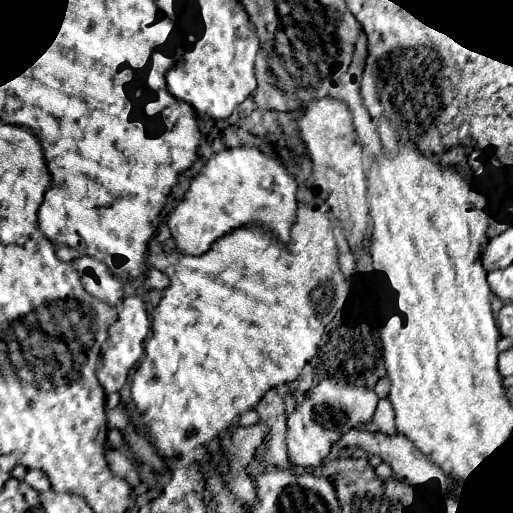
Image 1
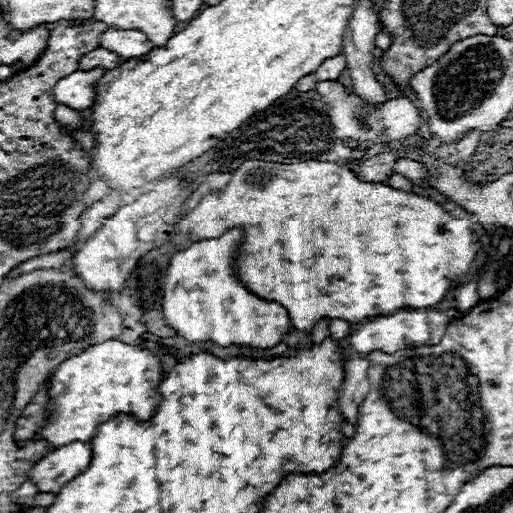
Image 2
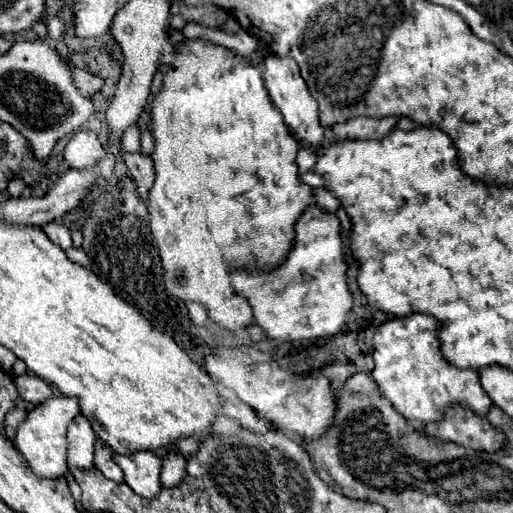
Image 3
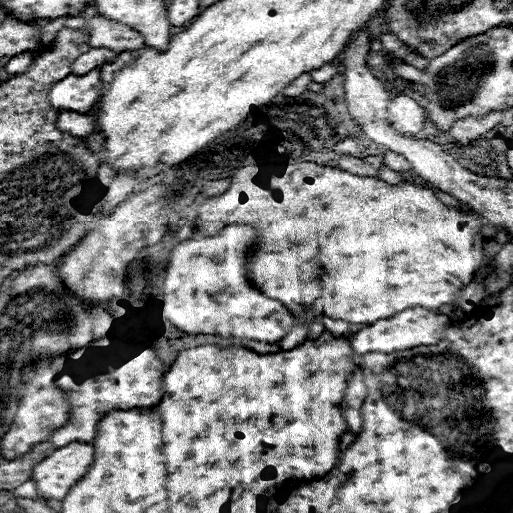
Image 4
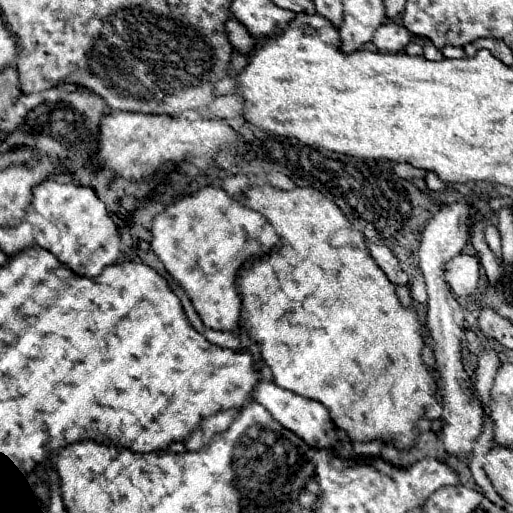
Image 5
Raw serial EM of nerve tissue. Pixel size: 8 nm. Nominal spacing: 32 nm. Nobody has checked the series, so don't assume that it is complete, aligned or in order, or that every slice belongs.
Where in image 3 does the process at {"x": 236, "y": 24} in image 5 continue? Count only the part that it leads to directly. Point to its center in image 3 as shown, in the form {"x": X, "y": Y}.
{"x": 174, "y": 468}

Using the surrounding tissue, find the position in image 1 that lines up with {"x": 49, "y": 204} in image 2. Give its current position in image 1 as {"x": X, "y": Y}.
{"x": 403, "y": 101}

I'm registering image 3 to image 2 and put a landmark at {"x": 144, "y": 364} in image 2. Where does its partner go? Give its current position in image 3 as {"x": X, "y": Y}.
{"x": 389, "y": 338}

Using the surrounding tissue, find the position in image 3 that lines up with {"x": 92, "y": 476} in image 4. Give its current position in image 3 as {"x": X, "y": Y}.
{"x": 511, "y": 360}

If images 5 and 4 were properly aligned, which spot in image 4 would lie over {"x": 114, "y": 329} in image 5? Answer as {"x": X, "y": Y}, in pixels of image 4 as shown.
{"x": 216, "y": 411}

